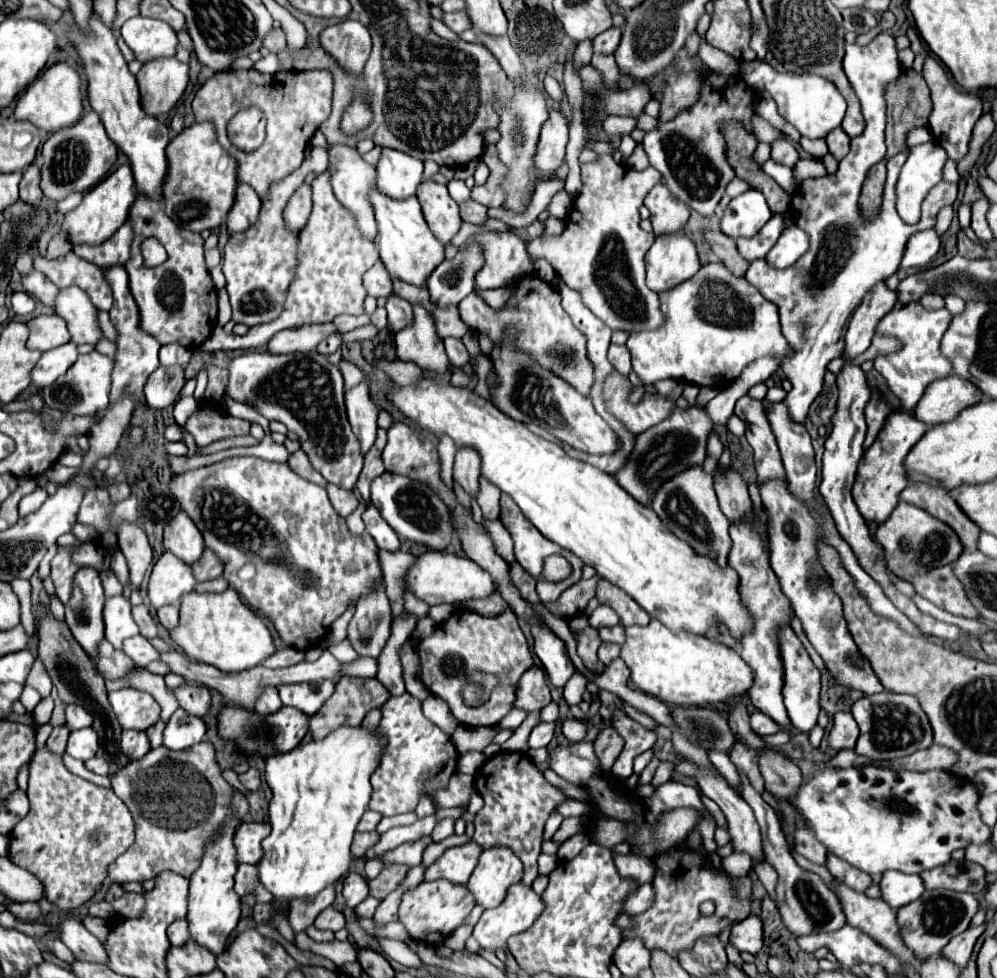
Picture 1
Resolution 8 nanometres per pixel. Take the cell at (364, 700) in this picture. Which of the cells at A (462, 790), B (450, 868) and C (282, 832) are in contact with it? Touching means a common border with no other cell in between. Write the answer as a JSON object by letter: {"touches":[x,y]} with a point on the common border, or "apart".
{"A":"apart","B":"apart","C":{"touches":[337,728]}}

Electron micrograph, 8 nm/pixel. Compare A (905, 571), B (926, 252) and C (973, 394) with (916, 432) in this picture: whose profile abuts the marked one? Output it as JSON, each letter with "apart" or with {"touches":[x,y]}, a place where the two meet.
{"A":{"touches":[890,514]},"B":"apart","C":{"touches":[920,420]}}

